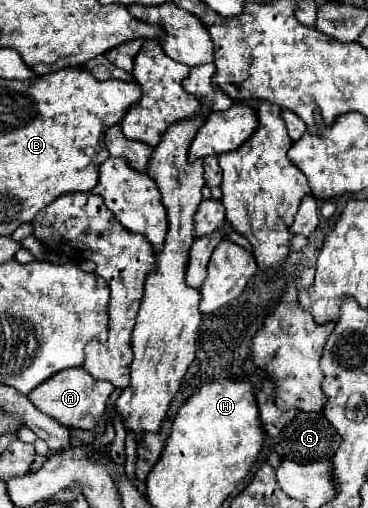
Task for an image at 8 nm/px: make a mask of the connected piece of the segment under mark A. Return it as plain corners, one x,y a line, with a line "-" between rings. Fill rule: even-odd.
71,367
55,373
51,379
41,383
37,389
33,389
27,397
29,401
43,411
45,415
53,417
57,423
61,423
67,429
89,429
93,431
97,427
99,417
105,411
107,399
113,393
113,385
107,381
93,379
83,367

